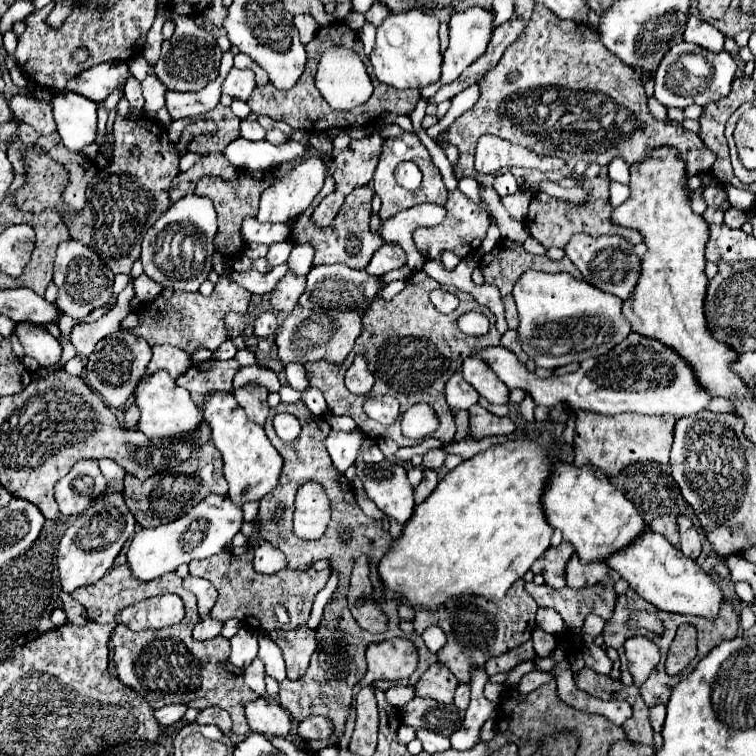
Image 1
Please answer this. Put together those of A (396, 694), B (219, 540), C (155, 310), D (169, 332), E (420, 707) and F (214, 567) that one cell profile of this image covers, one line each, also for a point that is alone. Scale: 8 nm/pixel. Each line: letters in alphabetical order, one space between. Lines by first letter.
A
B
C D
E
F

